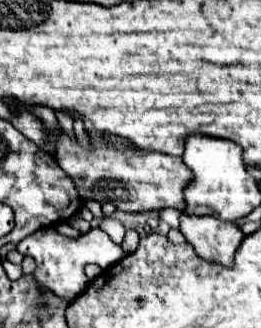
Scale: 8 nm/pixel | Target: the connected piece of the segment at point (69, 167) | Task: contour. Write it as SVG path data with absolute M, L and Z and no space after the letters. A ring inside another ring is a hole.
M63 131L49 139L57 145L55 159L67 175L71 175L79 195L83 199L93 199L99 203L113 203L121 211L141 213L163 207L173 207L185 211L187 203L183 189L193 181L193 173L183 165L181 157L171 157L165 153L143 153L133 147L119 151L115 147L97 147L93 153L79 147L77 139L69 139Z

